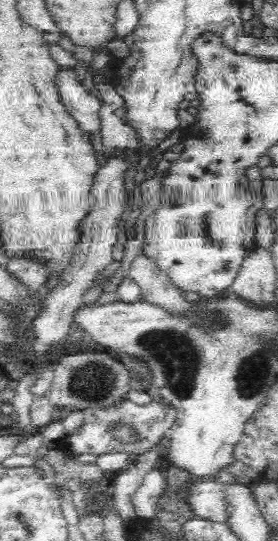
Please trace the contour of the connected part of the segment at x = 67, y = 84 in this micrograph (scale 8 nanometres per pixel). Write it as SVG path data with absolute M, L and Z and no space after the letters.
M74 69L59 71L56 85L65 108L76 120L80 132L88 136L88 142L90 142L92 133L101 129L101 117L98 112L101 108L101 100L89 94Z

